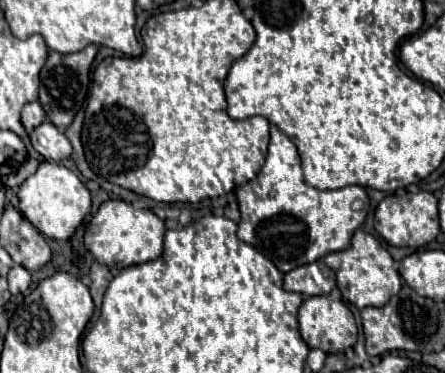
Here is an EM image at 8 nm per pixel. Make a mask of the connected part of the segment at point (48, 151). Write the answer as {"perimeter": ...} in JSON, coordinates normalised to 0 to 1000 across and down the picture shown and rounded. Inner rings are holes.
{"perimeter":[[[110,322],[88,332],[65,362],[70,389],[101,429],[133,434],[142,424],[160,418],[160,381],[151,365],[119,338]]]}

